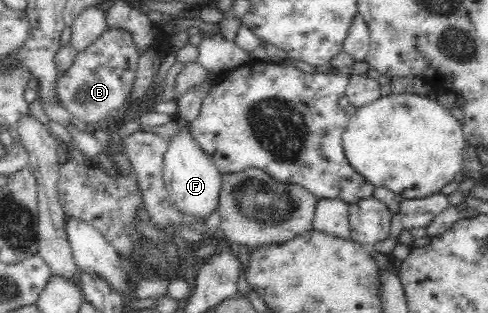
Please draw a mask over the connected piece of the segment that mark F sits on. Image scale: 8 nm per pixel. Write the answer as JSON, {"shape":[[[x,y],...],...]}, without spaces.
{"shape":[[[181,120],[177,127],[177,133],[167,141],[167,150],[163,156],[162,173],[169,199],[183,214],[206,219],[219,206],[222,174],[191,135],[190,124]]]}

